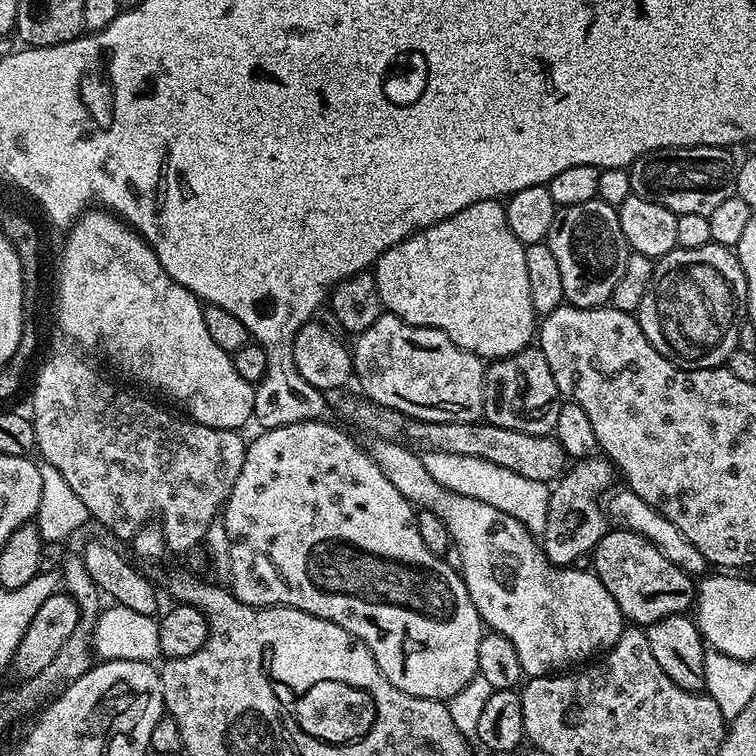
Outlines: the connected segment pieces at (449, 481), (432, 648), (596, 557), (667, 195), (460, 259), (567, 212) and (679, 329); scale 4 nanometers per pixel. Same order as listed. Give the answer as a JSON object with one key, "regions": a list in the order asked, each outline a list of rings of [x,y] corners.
{"regions":[[[[425,451],[422,459],[425,468],[430,470],[430,478],[434,478],[434,482],[442,485],[447,492],[486,502],[486,506],[494,506],[494,510],[502,510],[518,522],[527,524],[529,532],[533,534],[542,534],[546,530],[550,491],[548,484],[522,478],[522,474],[514,474],[514,470],[506,470],[506,466],[494,466],[494,462],[486,462],[486,458],[470,458],[453,452]]],[[[303,420],[290,426],[278,426],[261,431],[261,436],[256,436],[247,445],[245,461],[242,462],[238,482],[234,482],[229,492],[228,499],[223,504],[222,521],[226,526],[228,535],[228,562],[226,571],[232,575],[230,591],[244,604],[251,604],[254,608],[267,608],[279,606],[281,608],[297,608],[311,616],[334,622],[342,626],[350,634],[354,634],[374,654],[374,662],[378,670],[398,690],[418,698],[431,700],[452,699],[462,686],[473,683],[478,676],[478,642],[483,638],[486,628],[480,619],[478,610],[470,598],[464,578],[455,567],[447,563],[445,557],[430,554],[418,535],[416,525],[417,509],[390,483],[390,478],[378,470],[363,447],[359,448],[346,433],[343,427],[335,428],[324,420]]],[[[616,526],[608,531],[592,549],[591,560],[596,577],[610,590],[610,598],[618,602],[625,621],[633,625],[647,626],[667,616],[687,613],[693,607],[693,577],[670,562],[646,537],[629,529]]],[[[690,146],[689,148],[655,148],[653,152],[647,152],[638,157],[637,160],[628,168],[630,174],[630,186],[632,187],[633,196],[641,196],[646,198],[650,202],[658,202],[662,206],[666,206],[677,216],[682,214],[702,214],[708,217],[708,215],[719,206],[720,203],[726,202],[726,198],[736,195],[736,170],[738,167],[737,161],[732,161],[733,153],[727,148],[715,148],[714,146]]],[[[479,200],[474,206],[466,206],[466,210],[458,210],[458,214],[446,217],[429,228],[421,228],[420,231],[408,236],[402,242],[398,242],[390,250],[386,250],[376,259],[374,275],[381,305],[391,315],[402,318],[414,326],[426,326],[437,328],[454,342],[463,352],[473,352],[481,358],[501,360],[504,356],[513,356],[514,353],[522,351],[533,343],[534,333],[538,328],[538,314],[534,310],[534,302],[530,302],[530,277],[526,271],[526,245],[518,238],[514,238],[514,230],[510,230],[510,222],[506,222],[506,210],[500,200]]],[[[599,198],[590,202],[578,202],[578,206],[557,207],[546,243],[550,250],[554,250],[554,258],[558,258],[558,271],[562,274],[562,290],[567,303],[576,308],[602,308],[611,301],[614,286],[618,286],[618,278],[622,278],[622,270],[626,270],[626,258],[630,251],[622,234],[617,209],[611,208]]],[[[720,244],[698,246],[698,250],[678,248],[655,261],[650,286],[642,294],[638,319],[650,346],[679,368],[718,368],[727,365],[738,342],[738,326],[746,319],[748,295],[746,274],[735,251]]]]}

